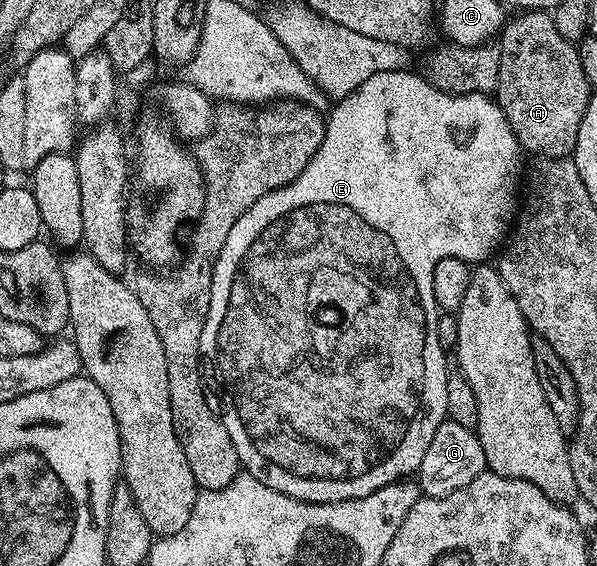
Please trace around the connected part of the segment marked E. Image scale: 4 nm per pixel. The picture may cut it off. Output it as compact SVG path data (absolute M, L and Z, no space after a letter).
M400 69L399 71L383 71L379 75L371 75L371 79L367 79L367 83L360 85L354 93L347 95L342 101L336 102L328 110L325 138L319 151L315 151L311 163L307 163L305 170L294 181L287 183L282 189L276 189L263 195L263 199L259 199L248 211L239 215L239 219L235 223L235 227L231 227L231 235L227 235L227 243L223 243L223 247L219 251L219 259L215 263L215 271L211 279L211 307L207 311L207 319L201 336L201 355L208 372L209 369L213 372L213 385L217 388L218 399L221 400L221 409L219 405L221 422L223 427L227 427L227 435L231 435L231 443L235 443L235 451L239 455L244 472L259 479L259 483L263 483L275 491L283 491L283 495L291 495L300 501L346 501L356 497L366 497L383 487L408 478L420 470L423 455L427 455L427 447L431 447L431 439L435 439L435 431L447 419L447 375L450 370L445 366L447 353L446 350L439 347L439 335L437 334L439 310L435 303L435 295L431 291L431 275L435 271L435 263L439 263L439 259L451 259L452 257L470 263L488 262L502 248L519 209L517 180L520 177L522 180L523 177L523 169L521 173L523 150L521 144L515 139L515 131L511 131L511 123L507 123L507 115L503 115L496 100L483 93L444 93L441 89L436 89L430 81L425 80L420 72L413 72Z

